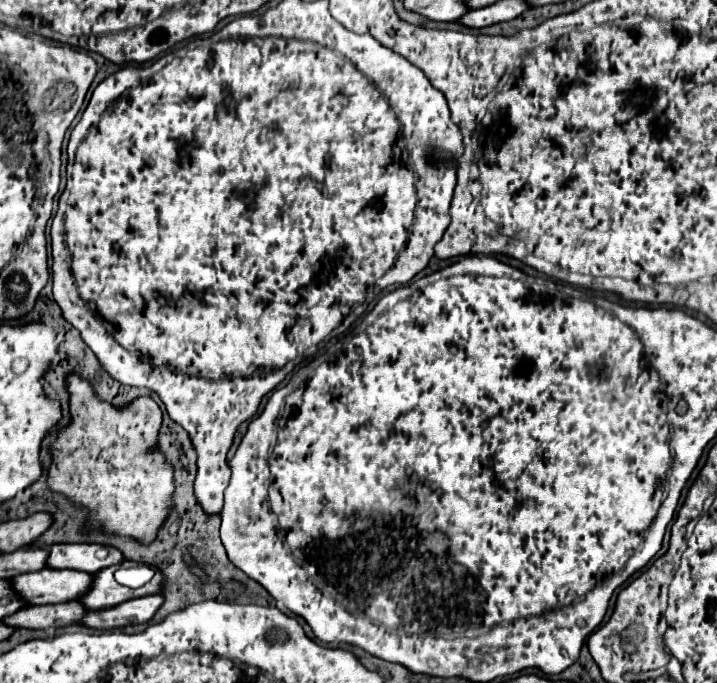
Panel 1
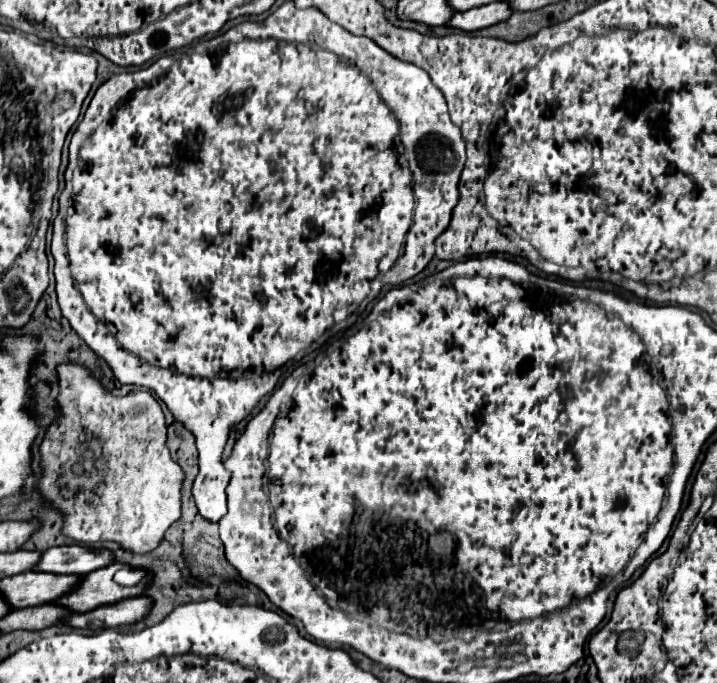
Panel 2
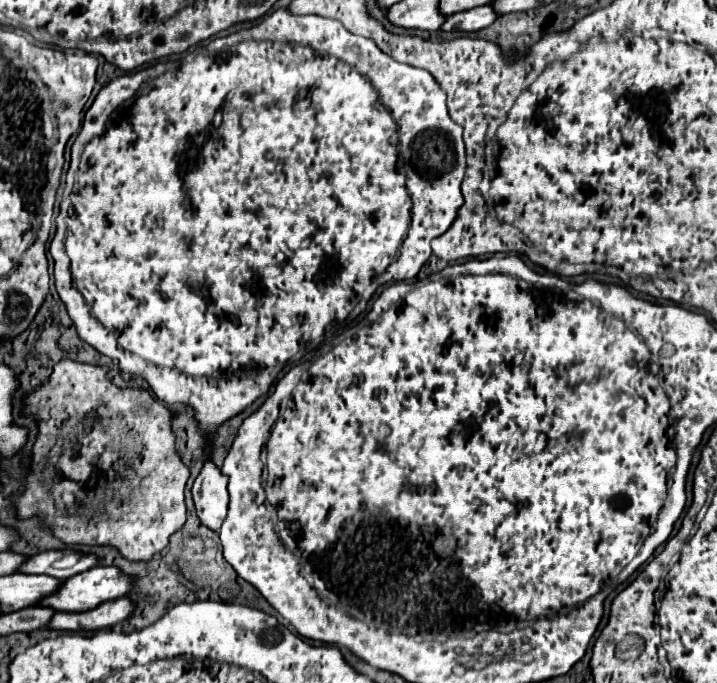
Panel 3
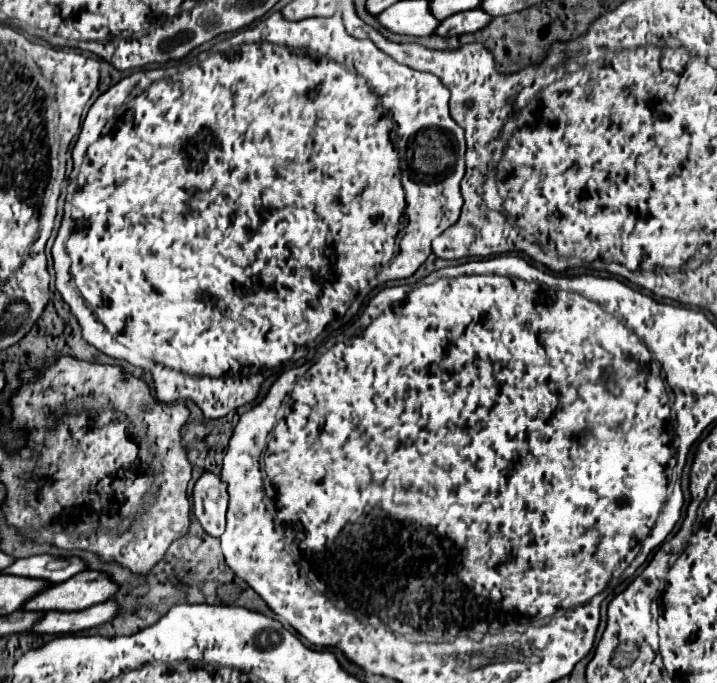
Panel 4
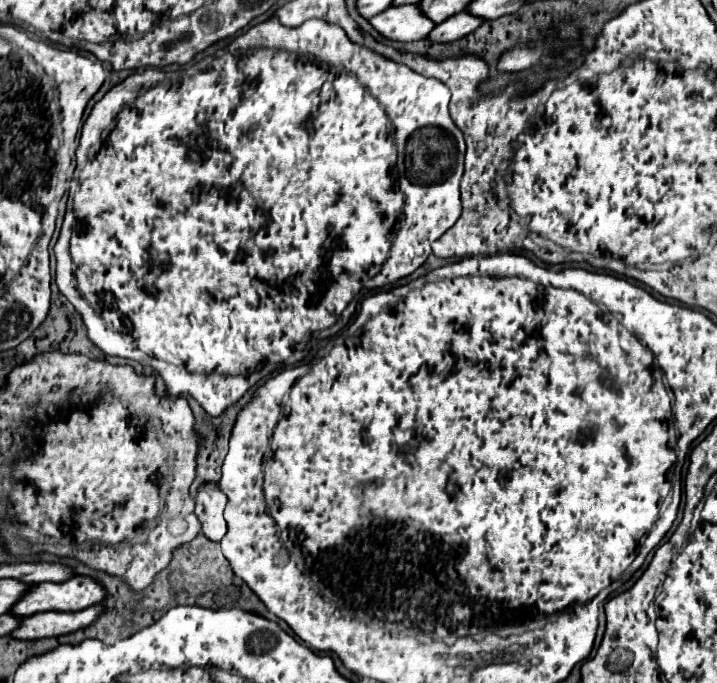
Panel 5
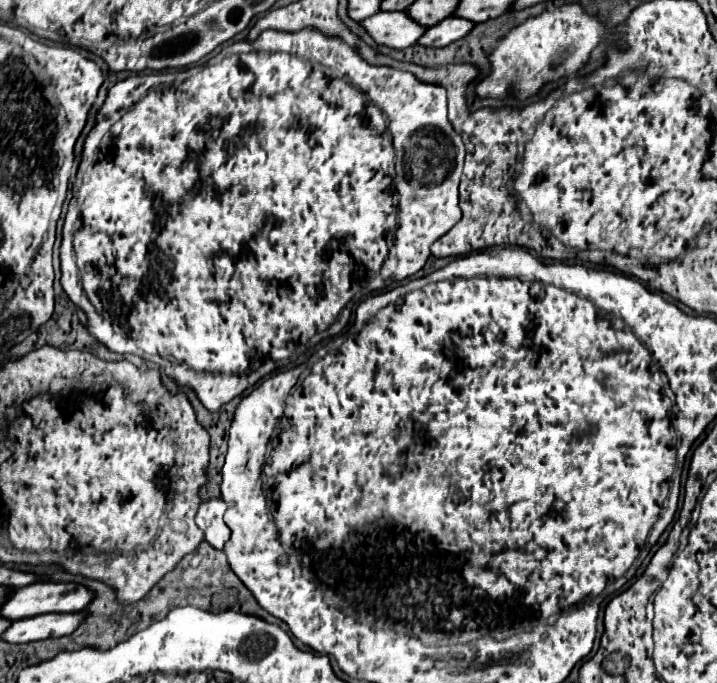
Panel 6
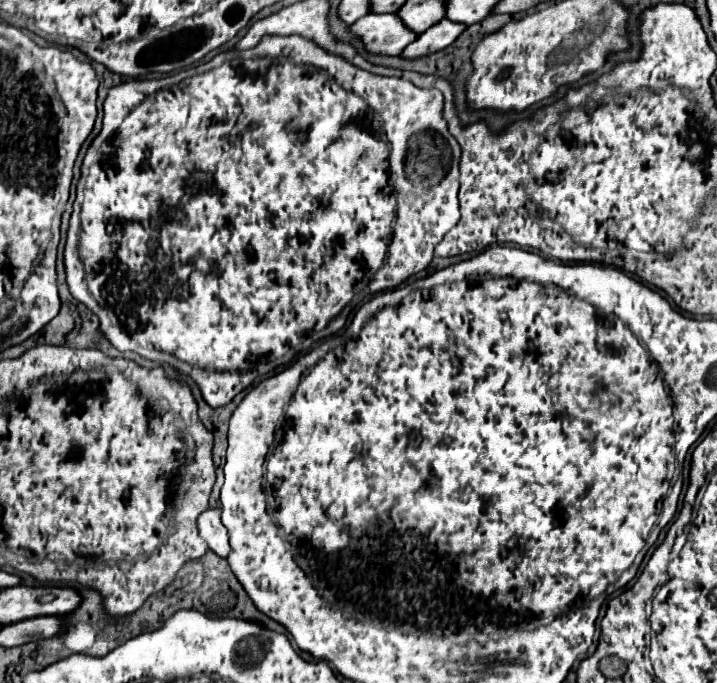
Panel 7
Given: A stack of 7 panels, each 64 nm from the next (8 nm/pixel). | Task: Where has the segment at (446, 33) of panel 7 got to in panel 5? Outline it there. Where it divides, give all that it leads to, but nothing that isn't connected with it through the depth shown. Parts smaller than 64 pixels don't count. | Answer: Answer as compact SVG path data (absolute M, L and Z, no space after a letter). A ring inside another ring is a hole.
M460 12L456 16L450 16L448 20L436 24L428 38L434 42L454 42L454 40L464 38L466 34L474 32L482 22L484 20L480 20L480 16L472 16L470 12Z

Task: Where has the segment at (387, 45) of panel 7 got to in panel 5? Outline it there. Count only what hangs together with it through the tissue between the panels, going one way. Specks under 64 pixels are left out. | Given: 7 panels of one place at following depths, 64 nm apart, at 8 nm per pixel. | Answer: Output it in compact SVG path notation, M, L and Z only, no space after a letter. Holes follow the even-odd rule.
M418 4L390 6L388 10L370 18L370 24L386 38L400 40L400 42L422 40L434 28L432 20L428 20L428 16L420 12Z

